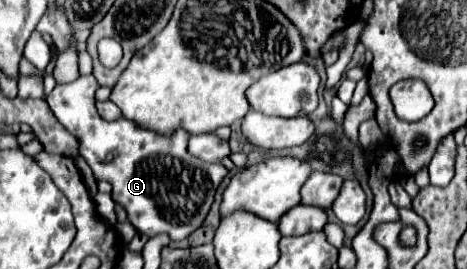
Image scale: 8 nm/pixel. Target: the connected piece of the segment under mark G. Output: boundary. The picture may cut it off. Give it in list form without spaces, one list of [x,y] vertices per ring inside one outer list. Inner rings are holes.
[[[79,76],[73,82],[57,84],[55,90],[47,96],[47,104],[57,116],[57,120],[79,140],[79,154],[85,158],[85,162],[91,166],[97,180],[107,180],[113,186],[113,200],[119,202],[127,212],[123,212],[121,206],[115,206],[115,214],[119,222],[127,220],[137,228],[137,232],[145,236],[157,236],[161,232],[167,232],[171,240],[183,240],[193,230],[197,230],[203,224],[203,218],[207,216],[213,196],[221,180],[227,176],[227,168],[223,164],[209,164],[203,162],[187,152],[187,138],[189,134],[183,130],[177,130],[171,138],[163,138],[155,132],[141,130],[133,122],[119,118],[113,122],[103,120],[95,110],[95,90],[99,88],[97,80],[93,76]]]

